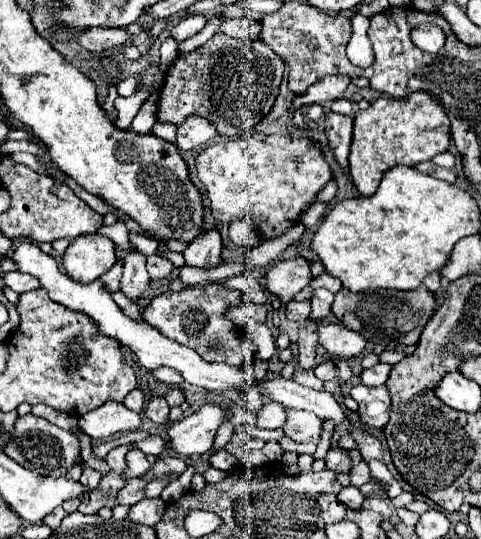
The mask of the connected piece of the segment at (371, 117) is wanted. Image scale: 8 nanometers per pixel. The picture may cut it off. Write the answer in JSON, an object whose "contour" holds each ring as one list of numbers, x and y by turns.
{"contour":[[417,91,405,99,379,97,369,109,359,111,353,121,353,143,349,153,349,173,361,195,373,195,387,169,395,165,413,167,421,161,445,153,451,141,449,117,443,105,429,93]]}

